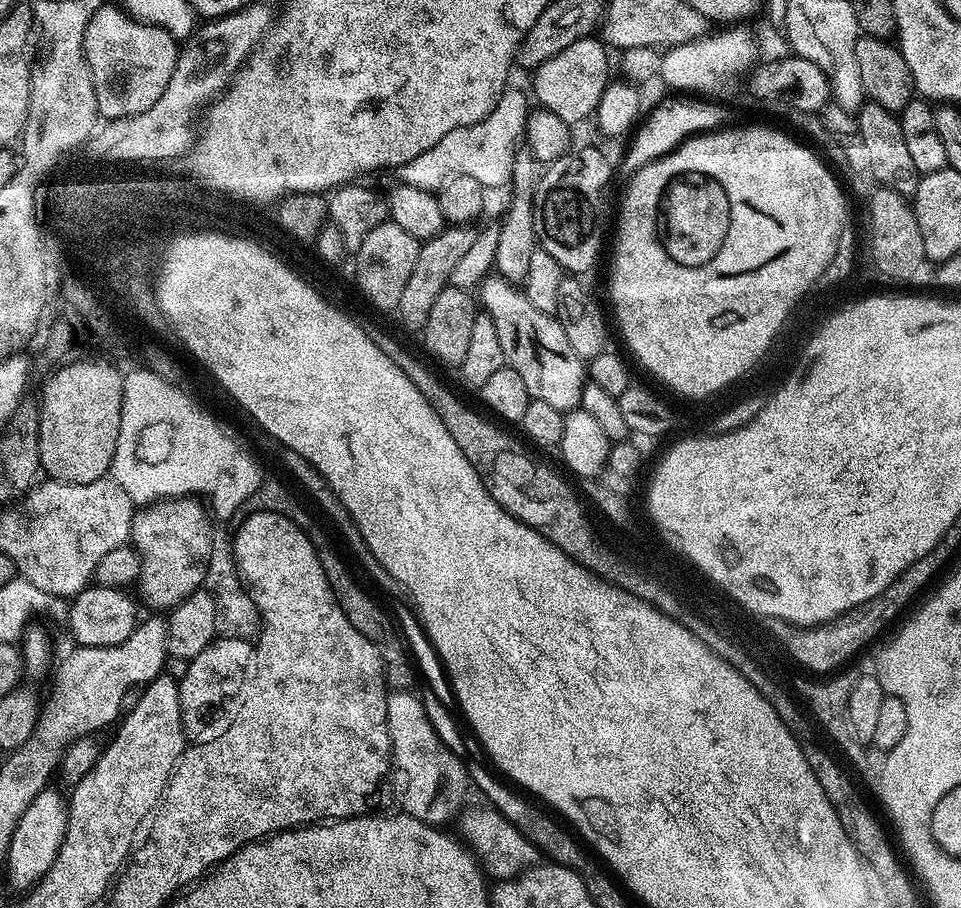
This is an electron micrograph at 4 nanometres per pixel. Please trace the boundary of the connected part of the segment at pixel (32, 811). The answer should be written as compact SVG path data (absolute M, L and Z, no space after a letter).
M44 788L38 798L34 798L34 802L26 806L26 814L22 814L8 847L8 878L20 890L27 890L42 879L46 870L50 870L54 858L58 858L58 850L64 841L68 825L68 800L65 793L63 796L62 793L55 792L54 788Z

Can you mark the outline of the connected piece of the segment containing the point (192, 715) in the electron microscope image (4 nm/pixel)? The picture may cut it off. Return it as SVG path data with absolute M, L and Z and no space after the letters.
M221 638L213 640L210 646L206 646L206 650L202 650L202 654L189 660L186 676L178 681L180 721L184 724L184 734L189 741L198 744L214 742L214 738L218 738L218 734L222 734L228 729L229 721L216 715L232 699L235 701L245 691L253 664L254 648L249 641Z

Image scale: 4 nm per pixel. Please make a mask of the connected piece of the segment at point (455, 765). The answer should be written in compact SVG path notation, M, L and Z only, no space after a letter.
M415 691L395 692L389 695L386 702L388 715L388 733L392 739L392 764L404 775L404 808L407 815L418 818L423 824L444 826L448 819L455 817L465 805L464 795L470 792L470 781L465 761L457 753L450 751L438 738L434 726L430 726L430 718L424 709L423 699Z

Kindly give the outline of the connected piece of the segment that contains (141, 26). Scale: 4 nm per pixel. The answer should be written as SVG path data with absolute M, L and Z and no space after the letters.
M119 6L99 8L90 18L84 35L84 54L93 78L99 115L107 121L148 110L166 90L177 53L177 37L164 28L137 20Z

